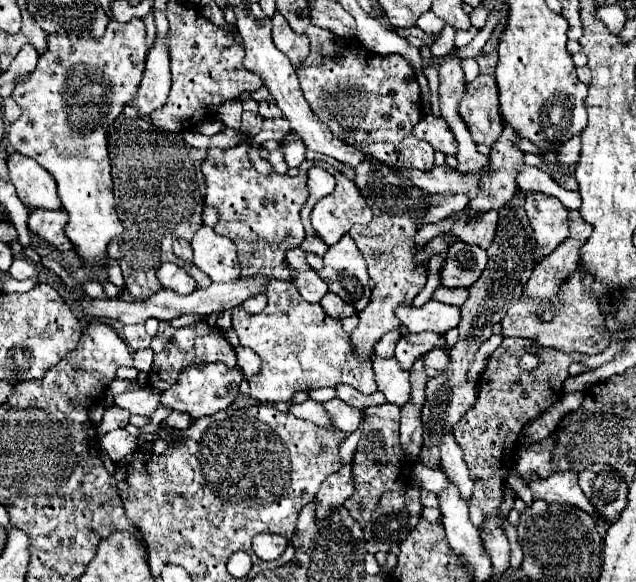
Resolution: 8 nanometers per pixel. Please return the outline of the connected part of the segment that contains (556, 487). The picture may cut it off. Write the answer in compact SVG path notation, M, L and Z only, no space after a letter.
M573 472L553 474L547 480L533 476L529 480L529 488L535 500L545 500L547 504L569 504L581 508L583 512L591 514L593 520L597 520L597 510L593 508L593 504L589 504L589 498L581 492L577 484L577 474Z

